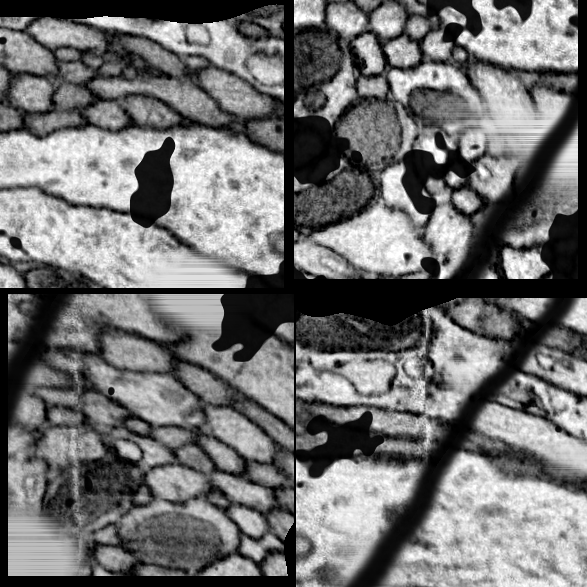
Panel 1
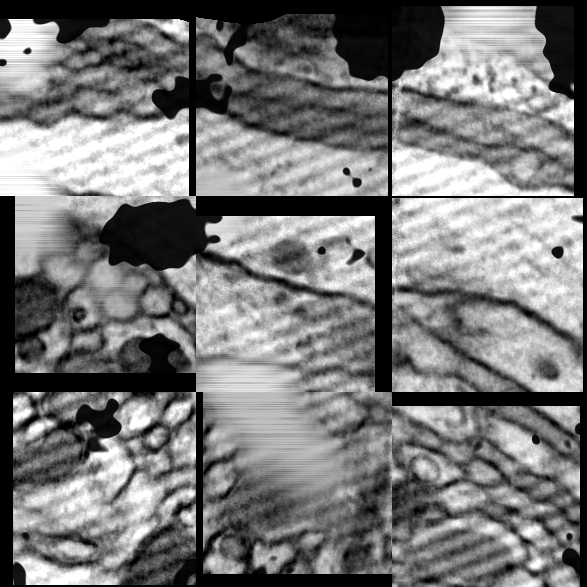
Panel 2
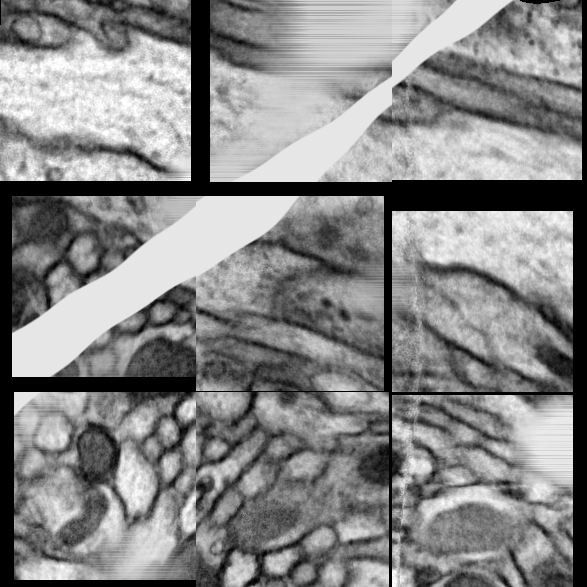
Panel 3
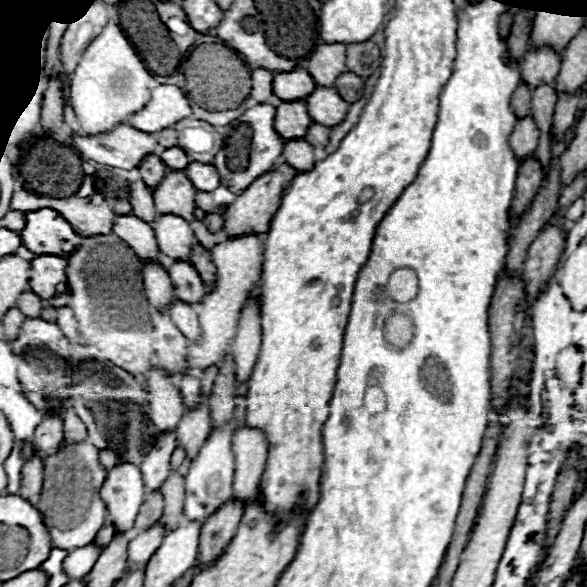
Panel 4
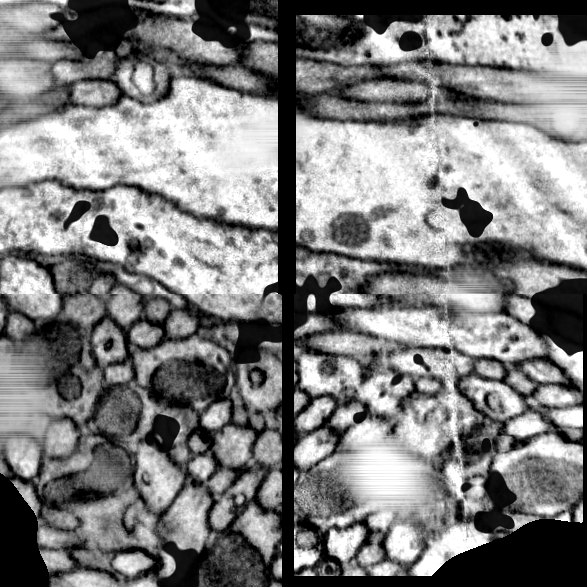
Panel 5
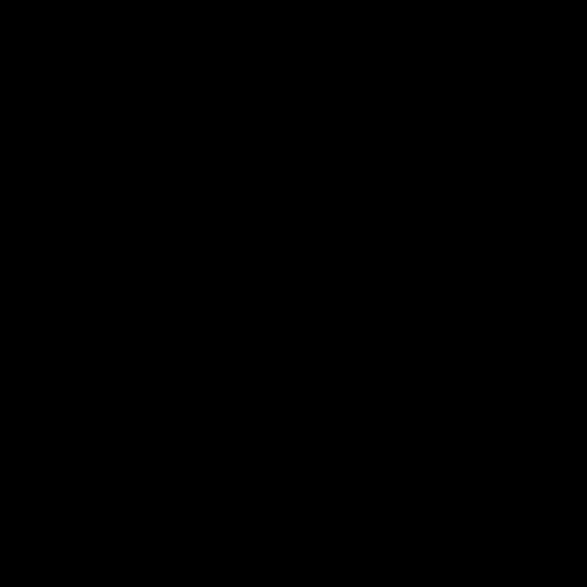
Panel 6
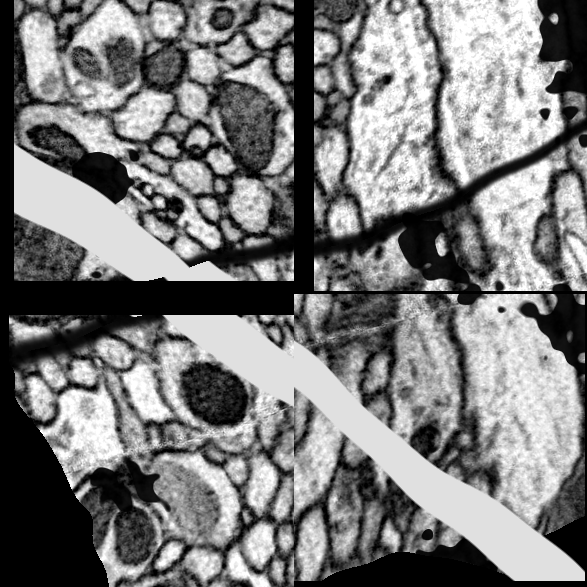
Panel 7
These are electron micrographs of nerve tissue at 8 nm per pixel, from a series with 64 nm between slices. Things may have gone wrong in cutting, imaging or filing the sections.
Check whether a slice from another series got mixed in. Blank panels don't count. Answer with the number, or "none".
none

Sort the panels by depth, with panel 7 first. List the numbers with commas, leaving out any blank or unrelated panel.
7, 3, 5, 2, 1, 4

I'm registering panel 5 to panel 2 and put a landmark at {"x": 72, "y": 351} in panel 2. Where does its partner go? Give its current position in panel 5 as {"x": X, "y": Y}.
{"x": 108, "y": 382}

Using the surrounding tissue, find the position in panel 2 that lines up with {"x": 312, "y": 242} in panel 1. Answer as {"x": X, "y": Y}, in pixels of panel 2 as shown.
{"x": 21, "y": 504}

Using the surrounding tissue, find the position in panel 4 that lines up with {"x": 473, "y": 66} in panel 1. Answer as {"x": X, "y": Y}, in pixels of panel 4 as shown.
{"x": 273, "y": 187}

